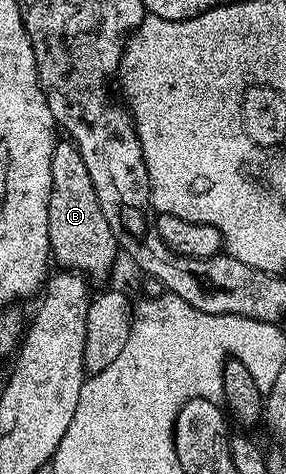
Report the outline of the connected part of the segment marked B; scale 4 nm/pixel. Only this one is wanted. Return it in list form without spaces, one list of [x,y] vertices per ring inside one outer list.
[[[69,141],[55,144],[53,160],[50,163],[53,183],[49,199],[49,239],[52,260],[60,268],[77,272],[88,280],[105,279],[119,257],[119,248],[105,215],[101,212],[89,171],[80,152]]]

